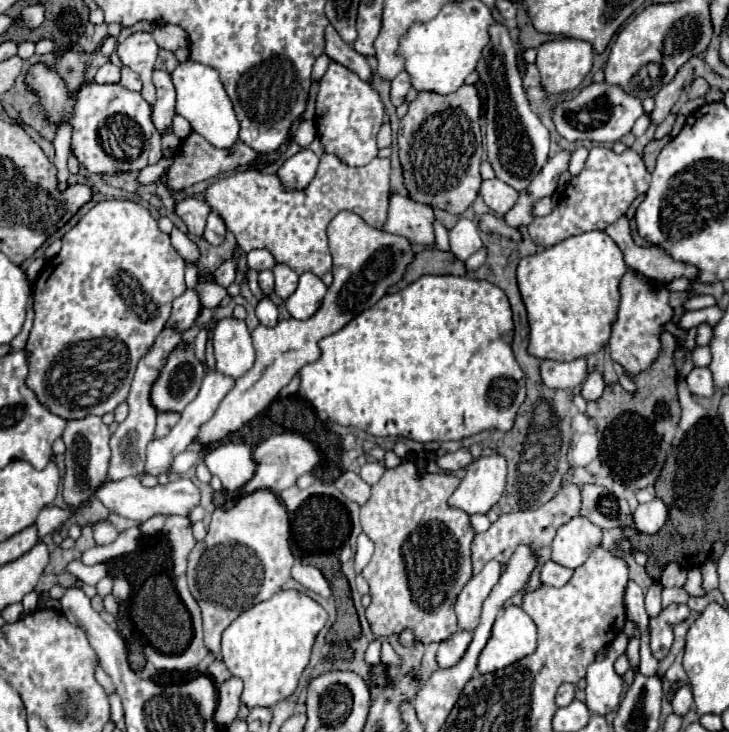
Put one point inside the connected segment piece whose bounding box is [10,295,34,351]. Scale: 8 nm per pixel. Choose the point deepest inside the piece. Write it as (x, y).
(19, 341)

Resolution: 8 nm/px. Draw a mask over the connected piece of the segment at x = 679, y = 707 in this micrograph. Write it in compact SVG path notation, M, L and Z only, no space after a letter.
M688 685L680 687L672 699L672 707L676 715L686 715L686 711L692 707L692 689Z

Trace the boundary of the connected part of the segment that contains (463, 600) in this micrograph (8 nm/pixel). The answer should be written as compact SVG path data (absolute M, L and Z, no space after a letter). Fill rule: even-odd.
M488 561L484 569L466 583L466 587L456 599L456 617L460 629L474 631L478 627L482 603L488 599L490 591L494 589L496 581L500 579L500 573L502 573L500 563Z

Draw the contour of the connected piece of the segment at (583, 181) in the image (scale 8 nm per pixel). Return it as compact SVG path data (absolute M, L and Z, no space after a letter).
M592 147L584 169L568 183L568 197L564 195L550 215L534 217L534 221L528 225L528 233L536 245L552 247L572 235L606 229L628 211L630 203L638 195L648 191L648 185L650 173L646 171L642 157L636 151L626 149L622 155L616 155L612 149Z

